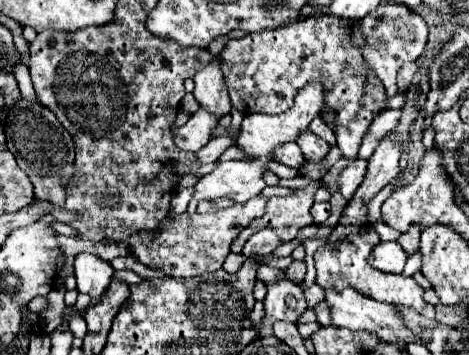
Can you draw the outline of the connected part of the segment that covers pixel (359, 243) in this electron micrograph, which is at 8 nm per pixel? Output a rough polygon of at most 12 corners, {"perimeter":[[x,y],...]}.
{"perimeter":[[368,226],[314,254],[316,284],[434,318],[414,278],[374,270]]}

